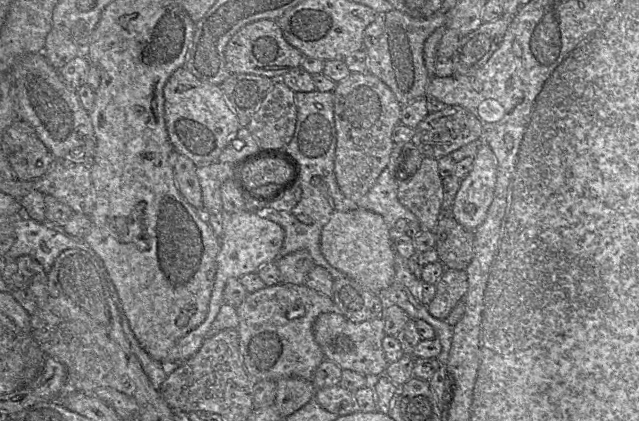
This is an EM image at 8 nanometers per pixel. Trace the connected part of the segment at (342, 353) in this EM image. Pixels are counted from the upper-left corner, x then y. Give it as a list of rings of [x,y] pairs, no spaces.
[[[338,311],[322,313],[313,324],[313,334],[325,359],[333,361],[343,370],[351,370],[367,376],[370,378],[370,384],[372,380],[383,375],[389,365],[382,345],[386,333],[381,317],[355,323]]]

